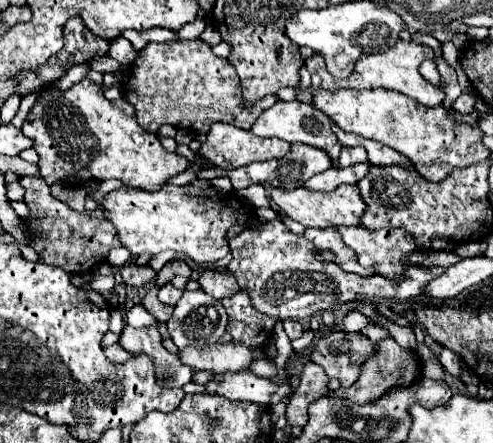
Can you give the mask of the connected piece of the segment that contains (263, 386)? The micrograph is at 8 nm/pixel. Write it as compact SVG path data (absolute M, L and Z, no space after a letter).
M252 370L226 372L220 376L214 376L210 382L206 382L206 388L210 394L218 394L234 402L246 400L260 406L270 406L292 398L290 382L276 384L270 378L256 376Z

